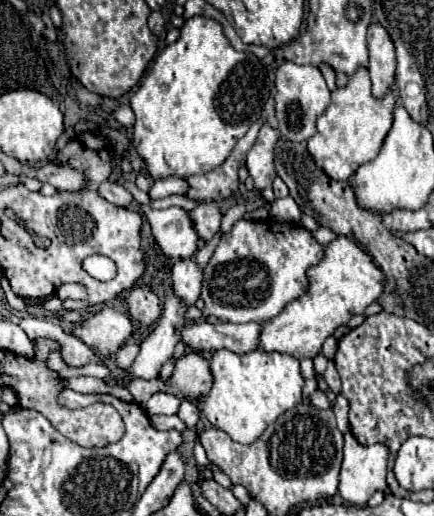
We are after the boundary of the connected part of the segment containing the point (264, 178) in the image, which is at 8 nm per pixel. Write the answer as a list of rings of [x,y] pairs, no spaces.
[[[264,124],[258,132],[258,138],[252,146],[252,150],[248,152],[248,172],[254,178],[254,188],[256,192],[262,192],[264,188],[272,186],[272,180],[276,178],[276,170],[274,170],[274,144],[278,142],[280,134],[278,130],[270,128],[268,124]]]

